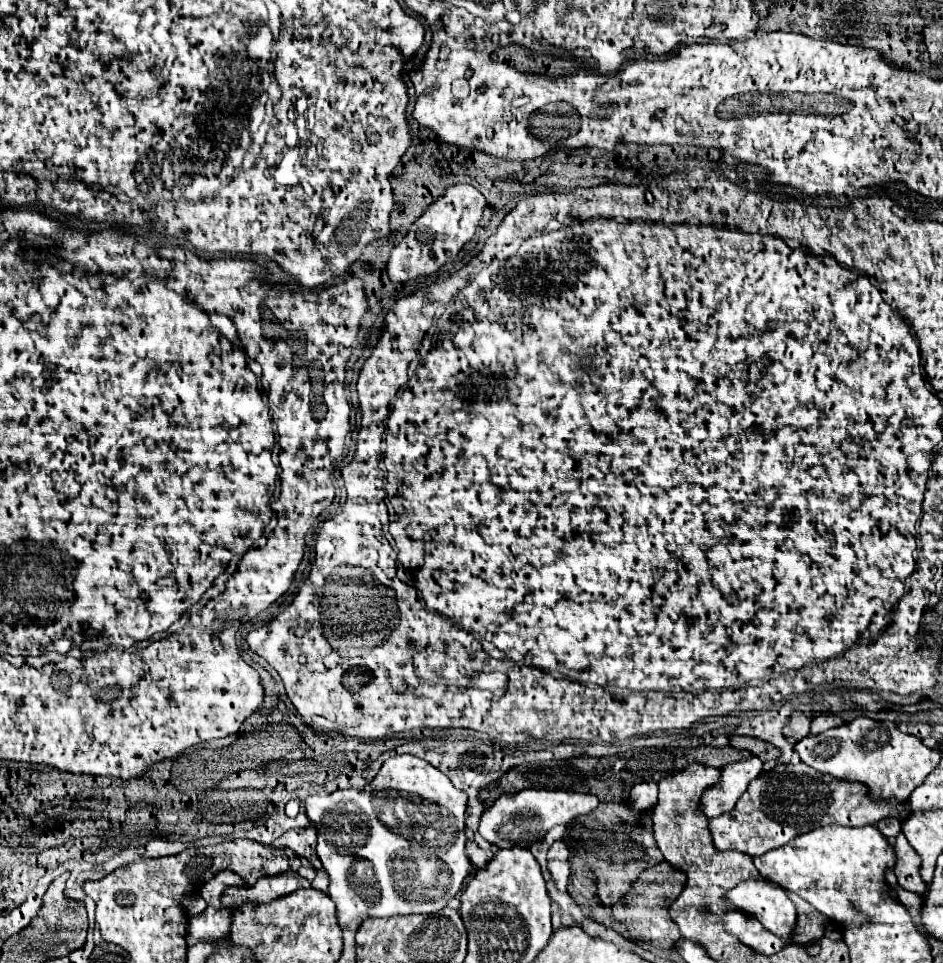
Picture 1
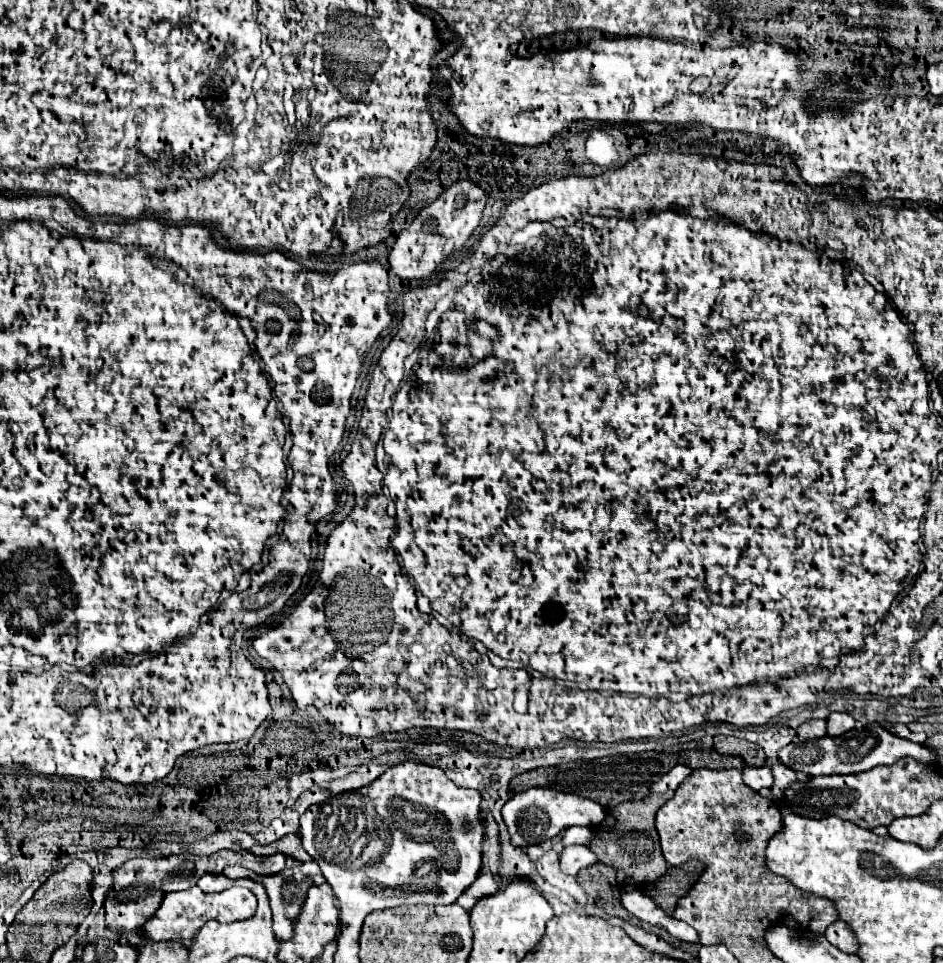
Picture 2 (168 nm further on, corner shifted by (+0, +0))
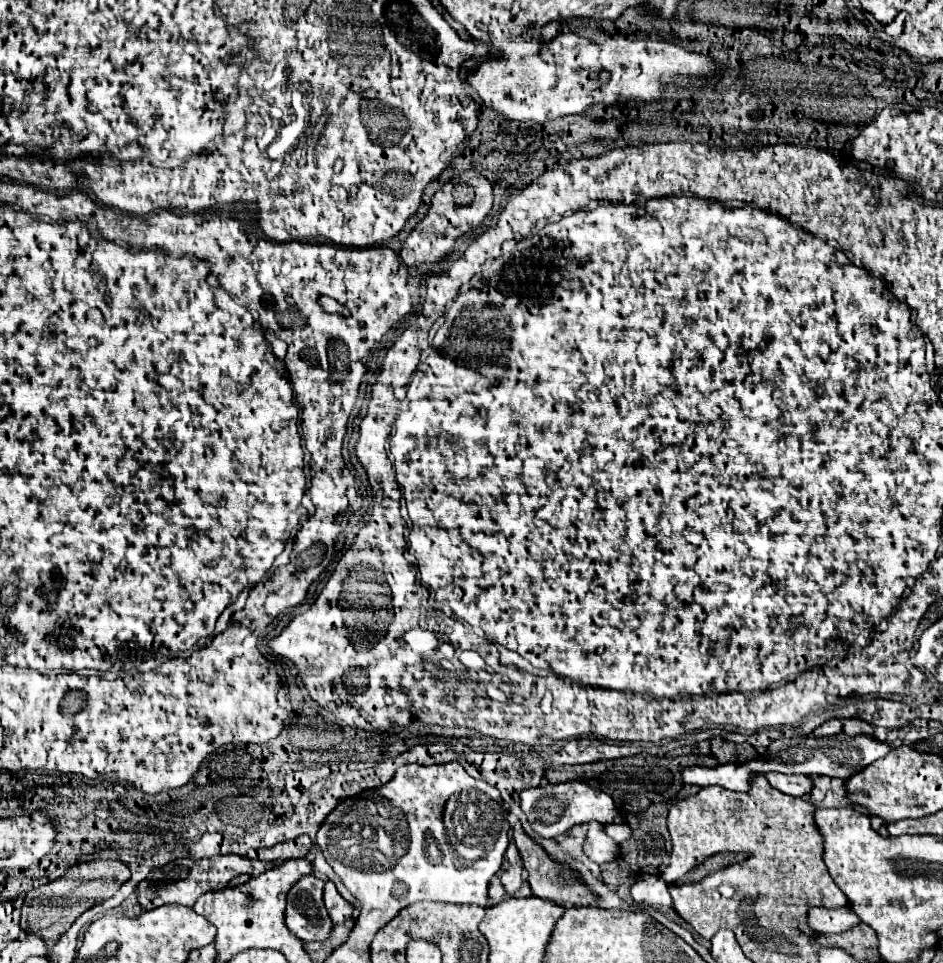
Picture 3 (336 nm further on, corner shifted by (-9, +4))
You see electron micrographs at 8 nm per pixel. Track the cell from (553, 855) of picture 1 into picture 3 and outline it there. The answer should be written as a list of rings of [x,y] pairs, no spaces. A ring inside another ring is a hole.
[[[606,824],[604,830],[606,830],[606,834],[608,834],[616,844],[624,842],[626,838],[630,838],[630,828],[628,828],[626,824]]]

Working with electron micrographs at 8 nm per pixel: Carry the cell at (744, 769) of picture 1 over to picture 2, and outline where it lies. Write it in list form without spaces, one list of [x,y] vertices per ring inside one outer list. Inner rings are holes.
[[[743,768],[743,778],[745,784],[751,790],[761,790],[761,788],[771,788],[773,786],[773,774],[769,768]]]

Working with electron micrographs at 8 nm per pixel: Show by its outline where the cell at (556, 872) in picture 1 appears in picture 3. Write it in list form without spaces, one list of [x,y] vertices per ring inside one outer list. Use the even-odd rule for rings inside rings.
[[[590,822],[588,836],[584,840],[584,854],[596,864],[606,864],[612,862],[620,854],[620,850],[618,844],[602,832],[602,826],[598,822]]]

